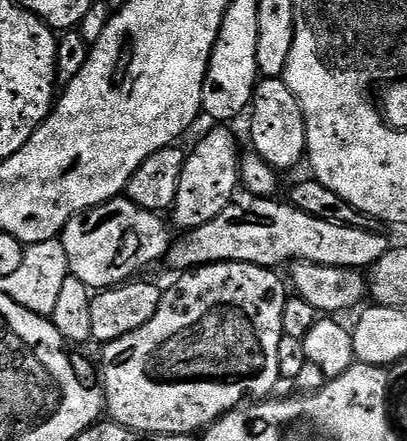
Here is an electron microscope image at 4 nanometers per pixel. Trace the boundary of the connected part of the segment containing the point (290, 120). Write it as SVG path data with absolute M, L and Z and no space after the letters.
M263 78L255 86L255 98L251 102L251 144L254 155L257 155L269 167L295 168L304 163L307 155L307 127L299 100L293 98L293 90L289 90L286 79Z

